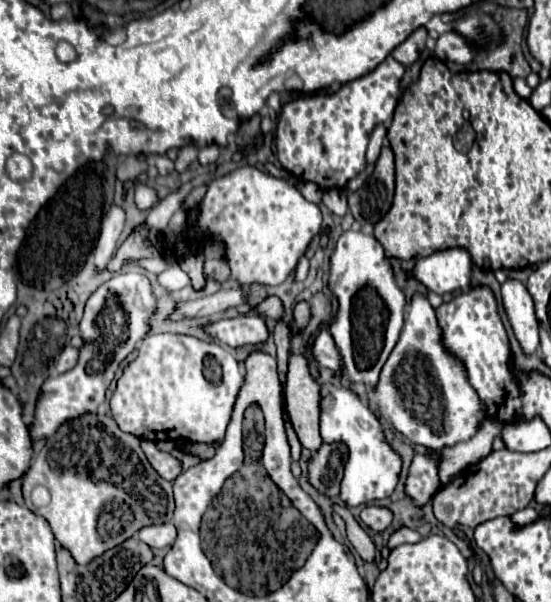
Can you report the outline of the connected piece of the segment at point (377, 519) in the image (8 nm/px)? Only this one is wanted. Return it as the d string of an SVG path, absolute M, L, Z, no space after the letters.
M364 507L360 513L360 519L372 529L372 531L384 531L392 523L392 511L386 507Z

